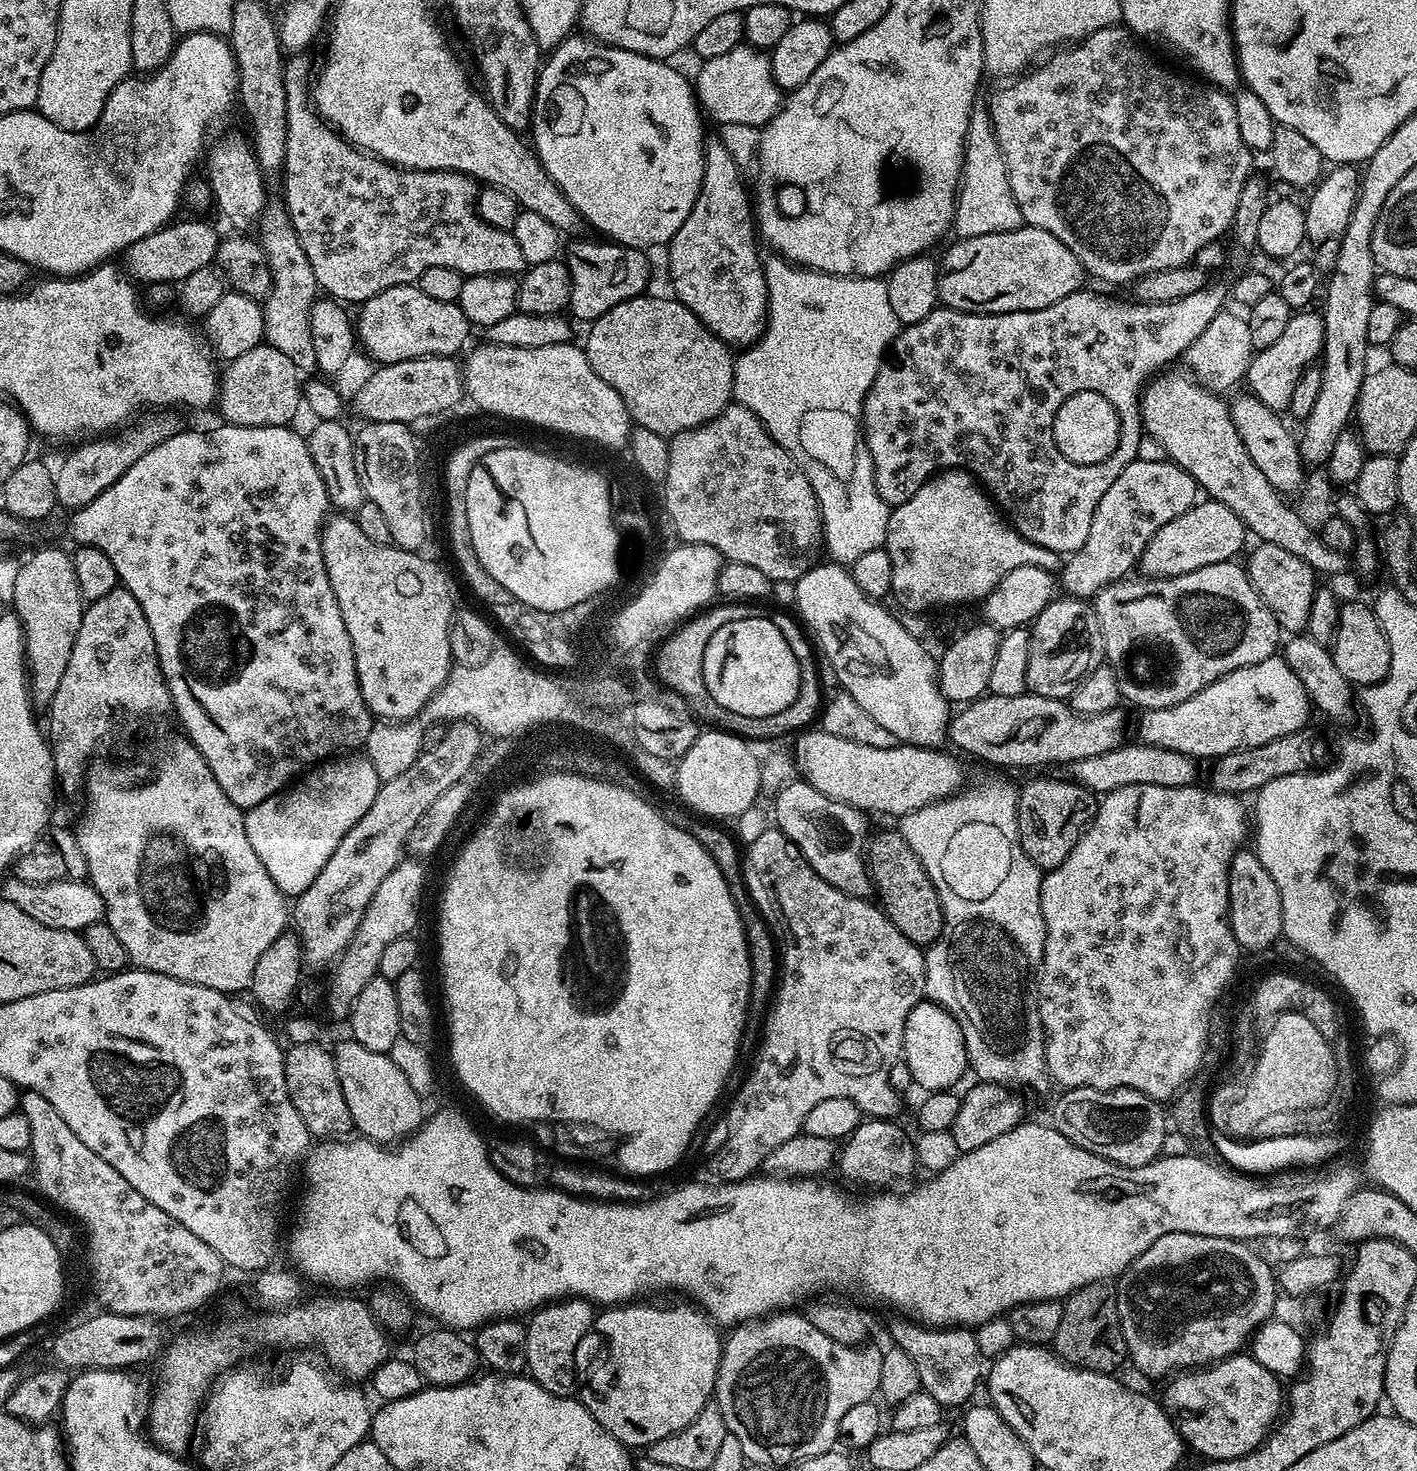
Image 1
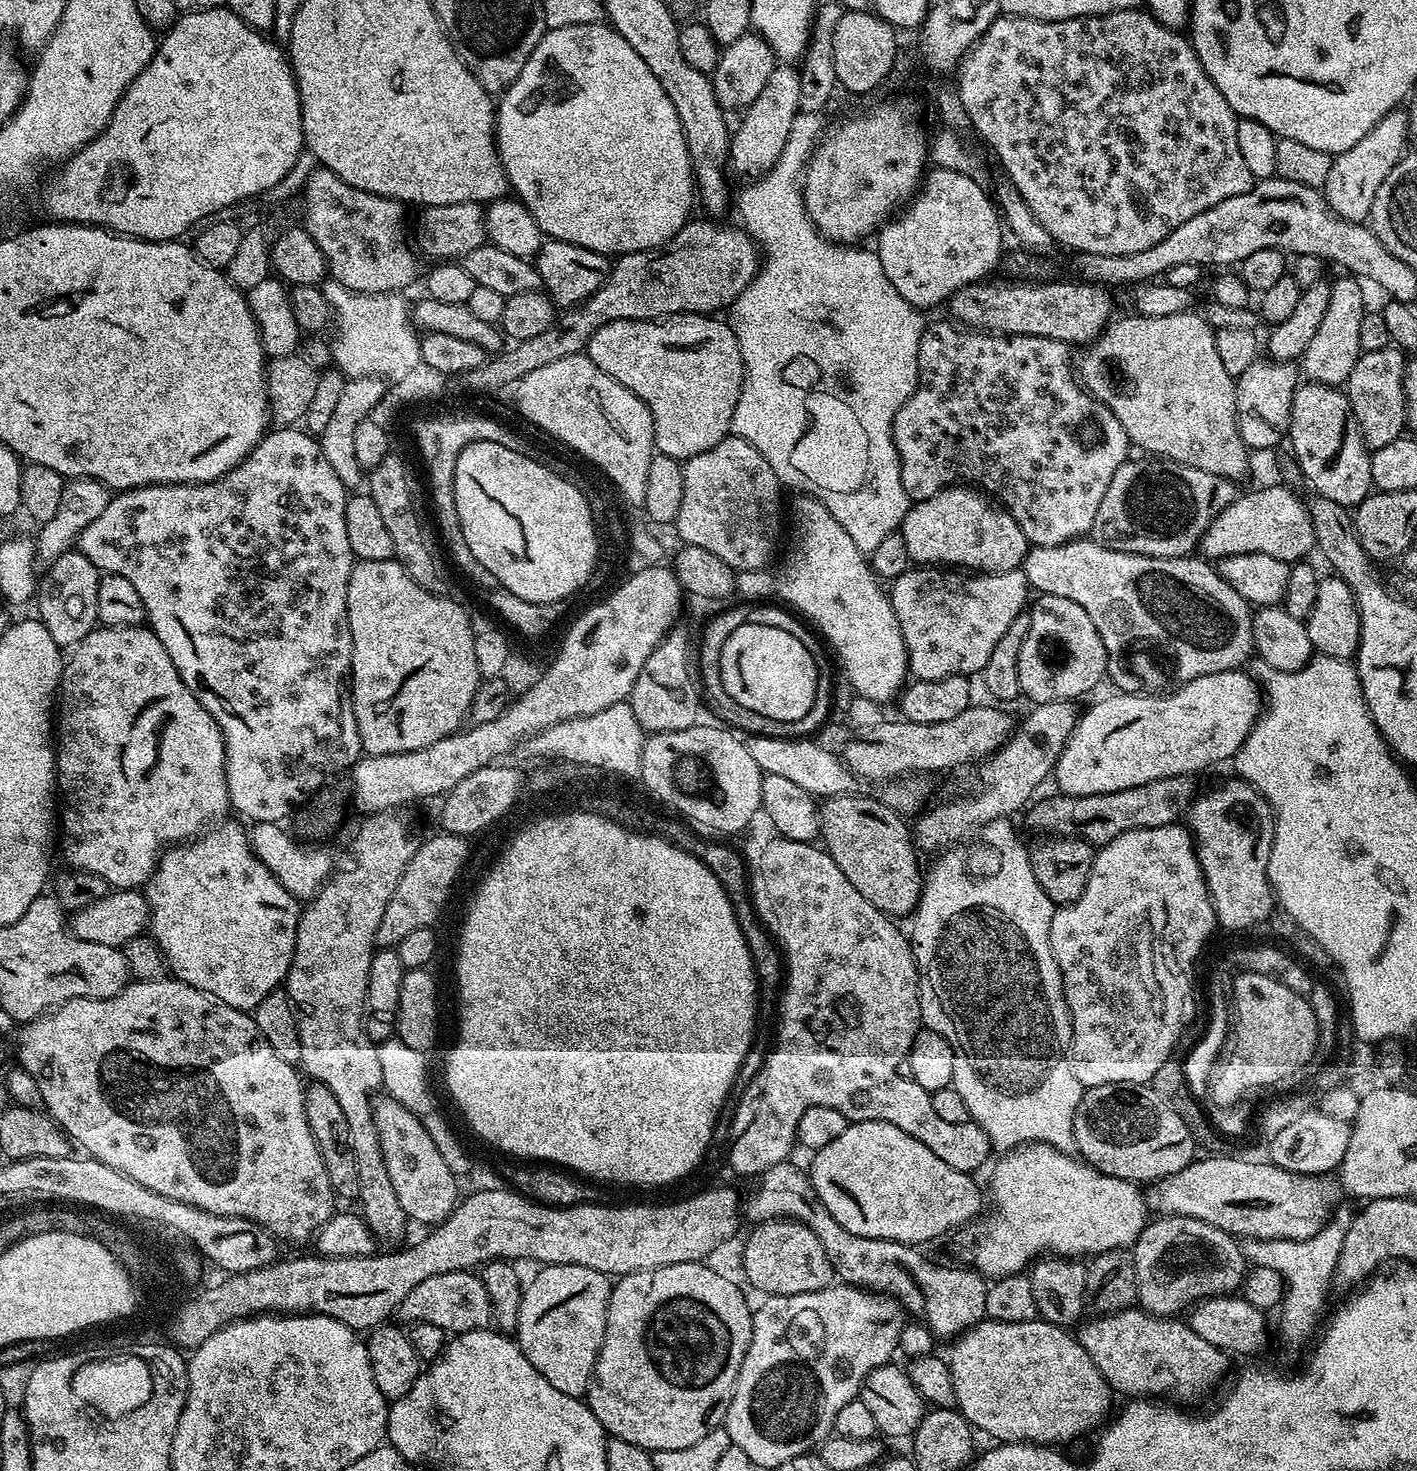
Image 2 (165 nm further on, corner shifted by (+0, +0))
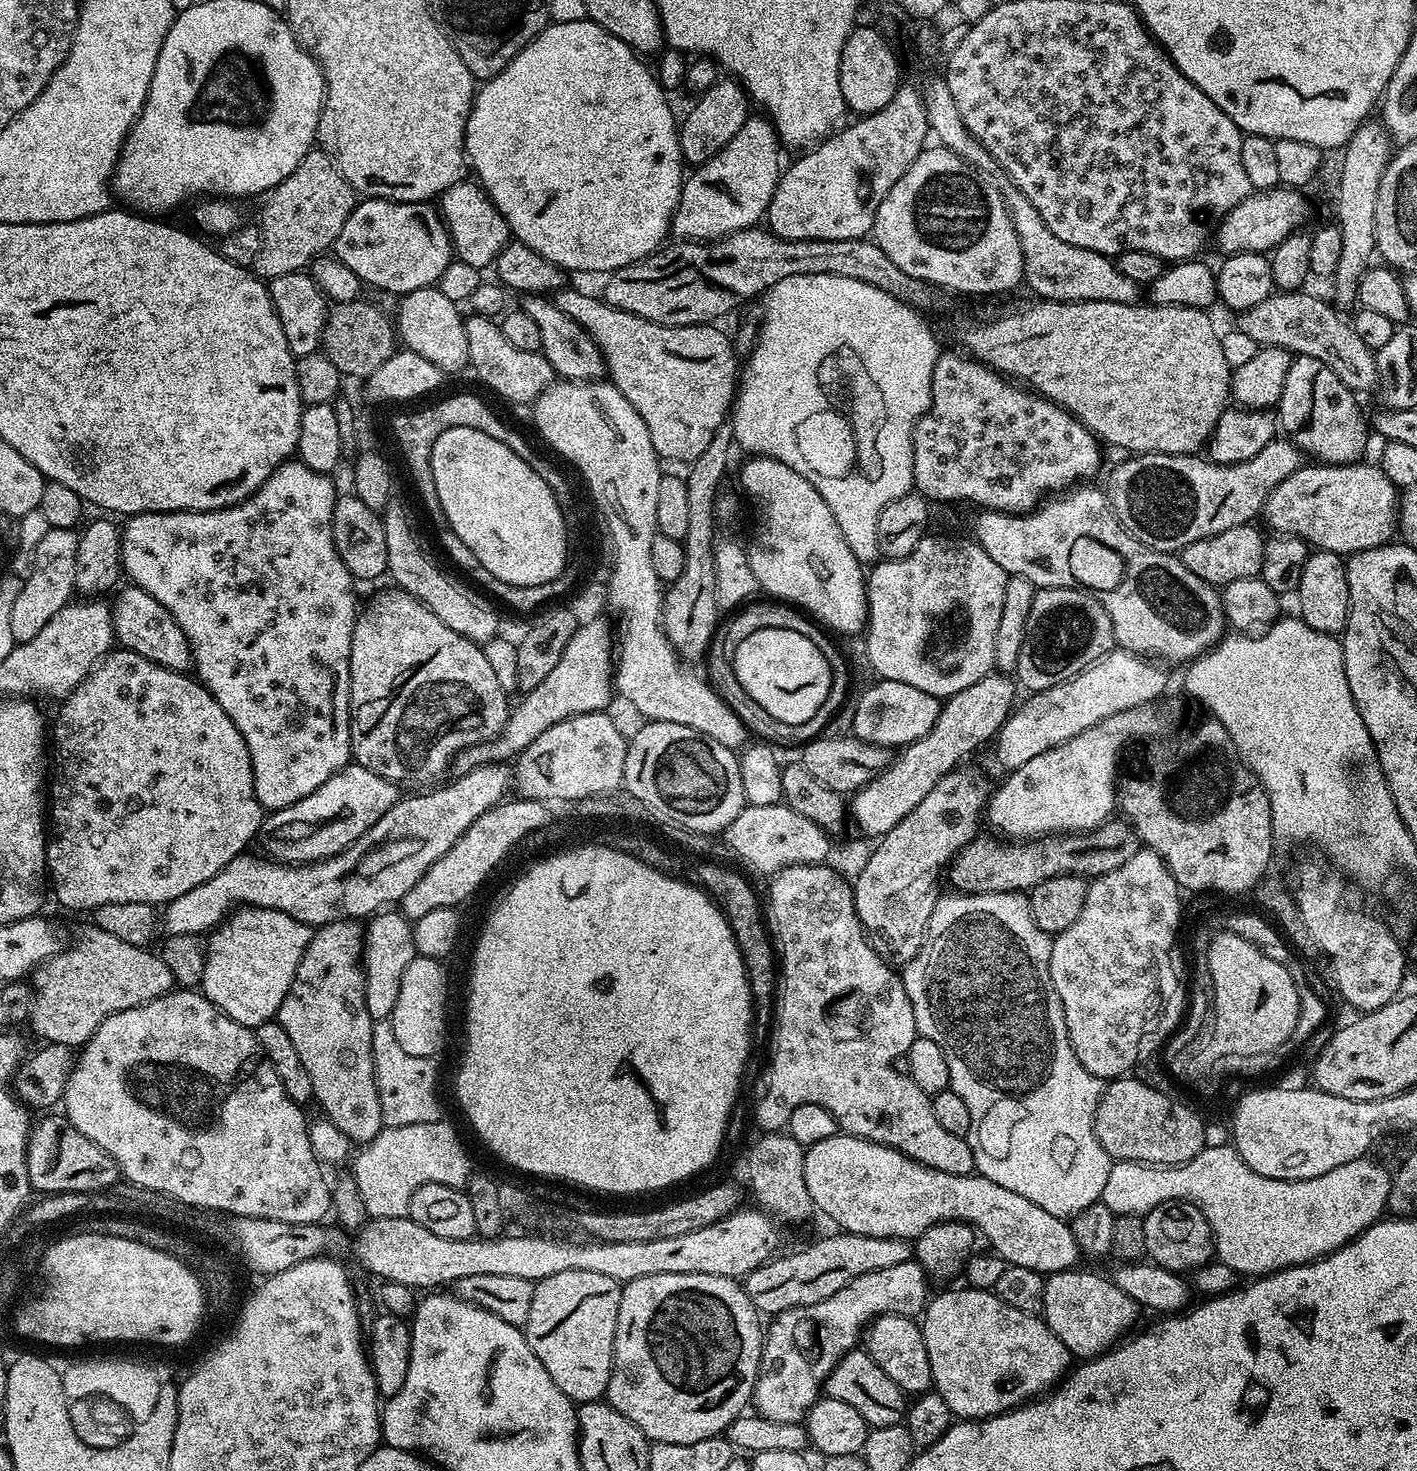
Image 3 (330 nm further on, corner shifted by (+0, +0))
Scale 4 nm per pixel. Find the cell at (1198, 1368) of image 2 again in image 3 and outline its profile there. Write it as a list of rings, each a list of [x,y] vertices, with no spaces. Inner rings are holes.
[[[1080,1266],[1067,1268],[1064,1272],[1051,1273],[1045,1279],[1042,1319],[1073,1357],[1091,1358],[1101,1356],[1112,1345],[1125,1339],[1137,1327],[1136,1319],[1142,1312],[1134,1298],[1122,1294],[1107,1275],[1099,1276],[1082,1269]]]

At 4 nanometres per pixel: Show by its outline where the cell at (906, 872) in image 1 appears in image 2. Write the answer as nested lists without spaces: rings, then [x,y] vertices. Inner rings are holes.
[[[830,796],[819,805],[819,839],[838,862],[838,870],[850,878],[854,890],[879,912],[893,918],[909,917],[920,906],[922,872],[916,857],[914,832],[901,813],[895,812],[883,799],[872,796]]]

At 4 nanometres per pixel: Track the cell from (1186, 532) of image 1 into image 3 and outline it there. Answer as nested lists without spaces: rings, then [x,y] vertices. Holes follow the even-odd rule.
[[[1305,463],[1290,478],[1278,482],[1278,486],[1266,498],[1262,520],[1272,527],[1273,533],[1281,536],[1302,538],[1313,549],[1321,552],[1336,552],[1349,557],[1353,552],[1370,550],[1389,543],[1398,532],[1398,489],[1386,478],[1375,463],[1364,464]]]

